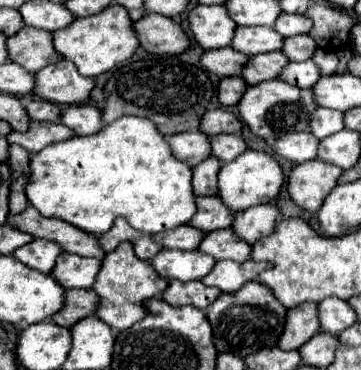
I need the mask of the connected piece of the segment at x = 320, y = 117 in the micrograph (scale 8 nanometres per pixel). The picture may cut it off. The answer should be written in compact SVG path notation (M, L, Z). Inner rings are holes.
M320 108L312 114L310 120L310 132L316 138L326 138L332 136L336 132L340 132L344 128L344 112L340 110L328 110L328 108Z

